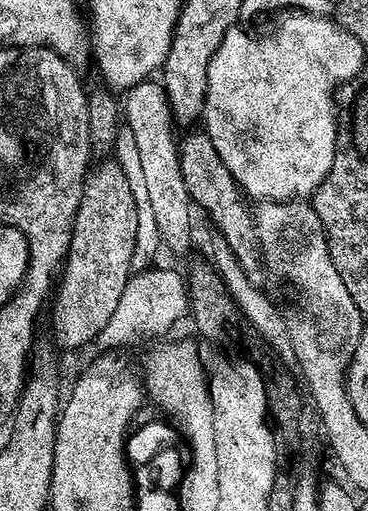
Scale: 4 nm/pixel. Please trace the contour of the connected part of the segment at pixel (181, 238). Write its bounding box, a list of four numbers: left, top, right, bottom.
[124,81,192,255]

